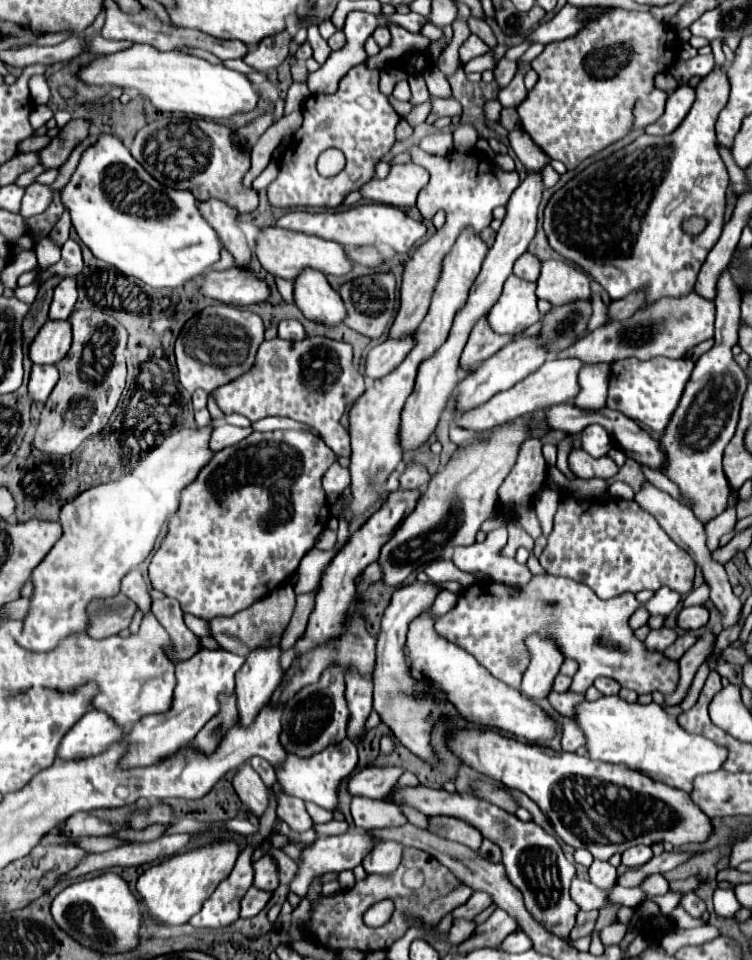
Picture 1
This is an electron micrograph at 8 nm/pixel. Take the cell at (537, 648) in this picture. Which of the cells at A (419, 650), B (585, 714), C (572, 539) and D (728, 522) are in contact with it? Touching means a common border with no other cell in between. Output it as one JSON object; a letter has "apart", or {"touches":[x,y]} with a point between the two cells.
{"A":{"touches":[524,694]},"B":"apart","C":"apart","D":"apart"}

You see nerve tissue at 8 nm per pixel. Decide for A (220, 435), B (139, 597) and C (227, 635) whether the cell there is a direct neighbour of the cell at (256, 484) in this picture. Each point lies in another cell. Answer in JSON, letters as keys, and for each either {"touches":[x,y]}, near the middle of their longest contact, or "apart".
{"A":{"touches":[234,444]},"B":{"touches":[148,581]},"C":{"touches":[250,604]}}

